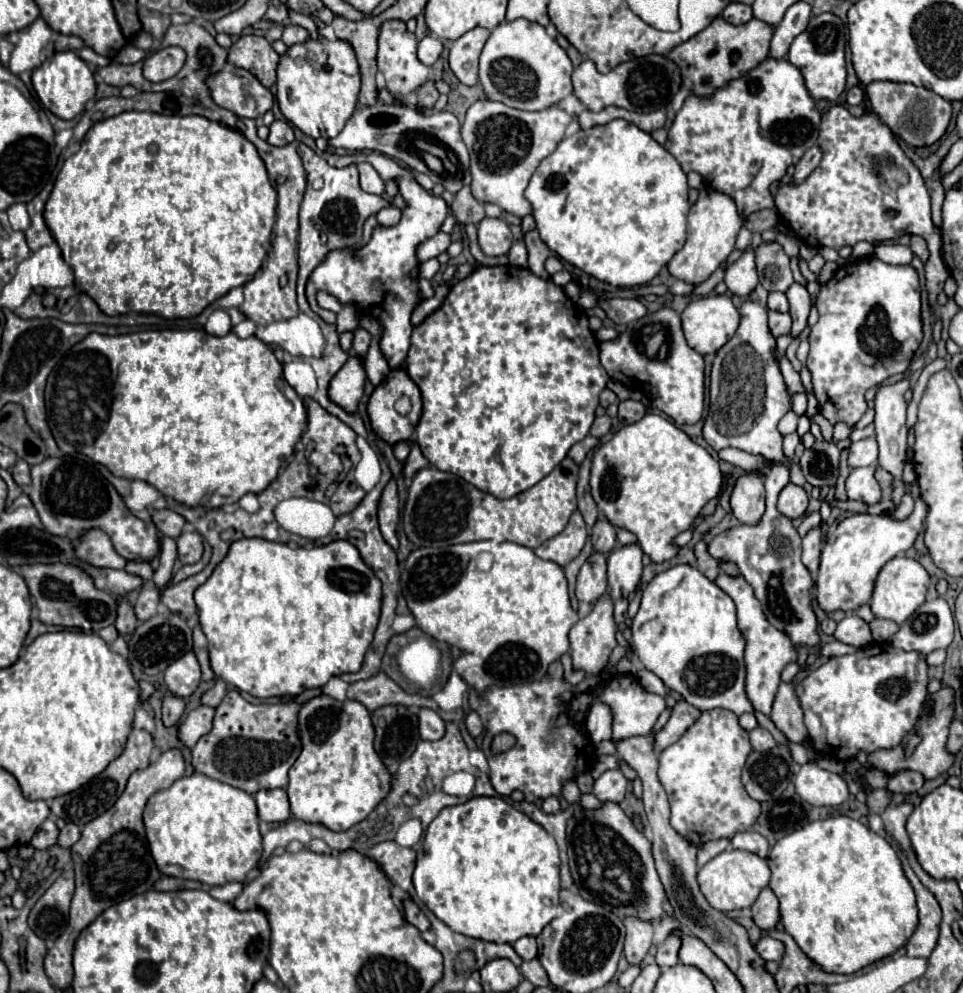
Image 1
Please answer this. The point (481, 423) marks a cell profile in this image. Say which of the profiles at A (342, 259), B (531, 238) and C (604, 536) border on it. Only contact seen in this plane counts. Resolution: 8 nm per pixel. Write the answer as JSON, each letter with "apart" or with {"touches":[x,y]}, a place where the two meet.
{"A":{"touches":[410,344]},"B":{"touches":[537,274]},"C":"apart"}

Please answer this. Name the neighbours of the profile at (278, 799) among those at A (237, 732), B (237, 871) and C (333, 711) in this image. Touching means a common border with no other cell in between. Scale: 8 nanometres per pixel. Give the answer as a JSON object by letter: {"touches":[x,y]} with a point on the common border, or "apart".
{"A":{"touches":[268,788]},"B":{"touches":[256,808]},"C":{"touches":[288,802]}}

